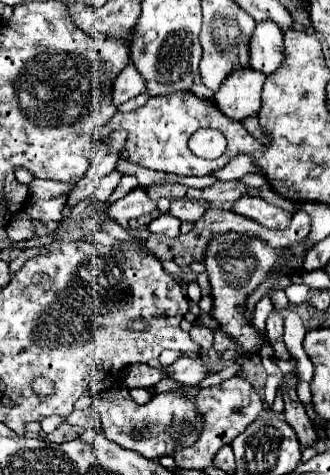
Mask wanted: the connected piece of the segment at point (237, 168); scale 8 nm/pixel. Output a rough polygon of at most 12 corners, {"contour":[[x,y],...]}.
{"contour":[[234,157],[214,177],[234,181],[246,173],[260,173],[248,157]]}

